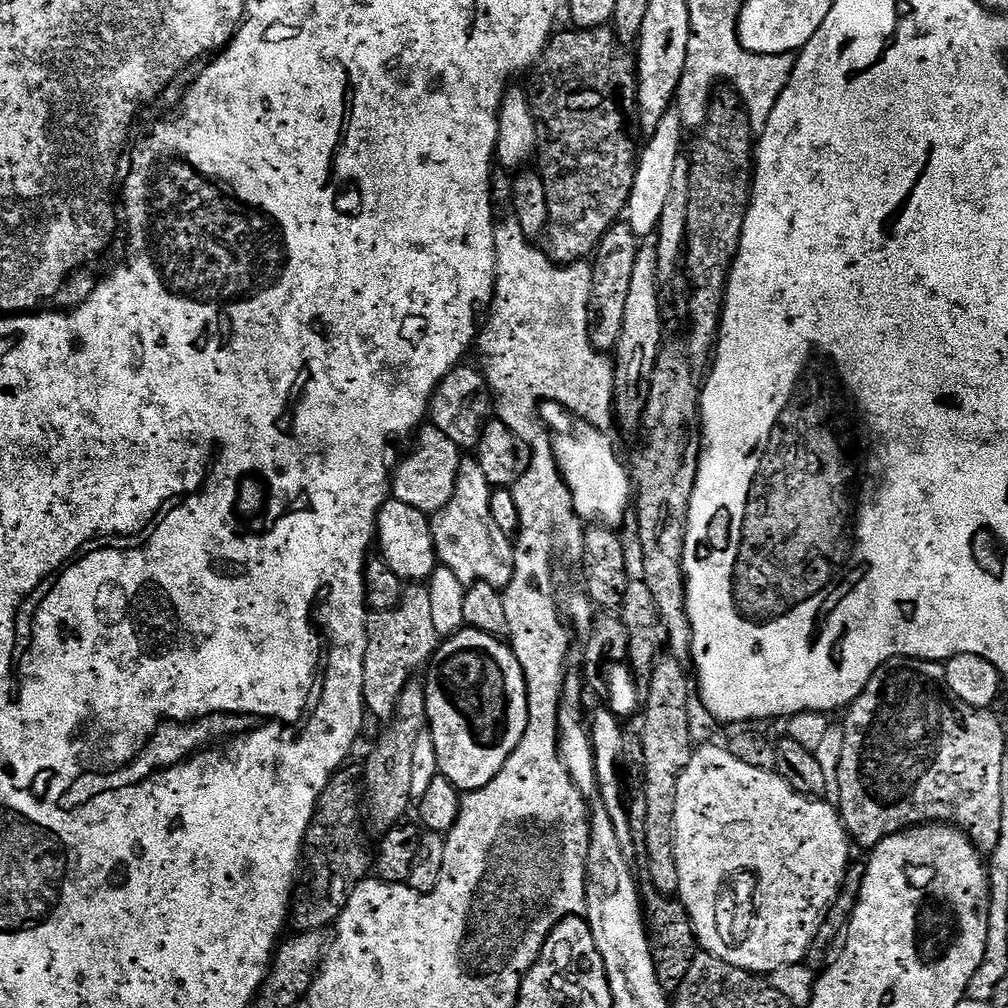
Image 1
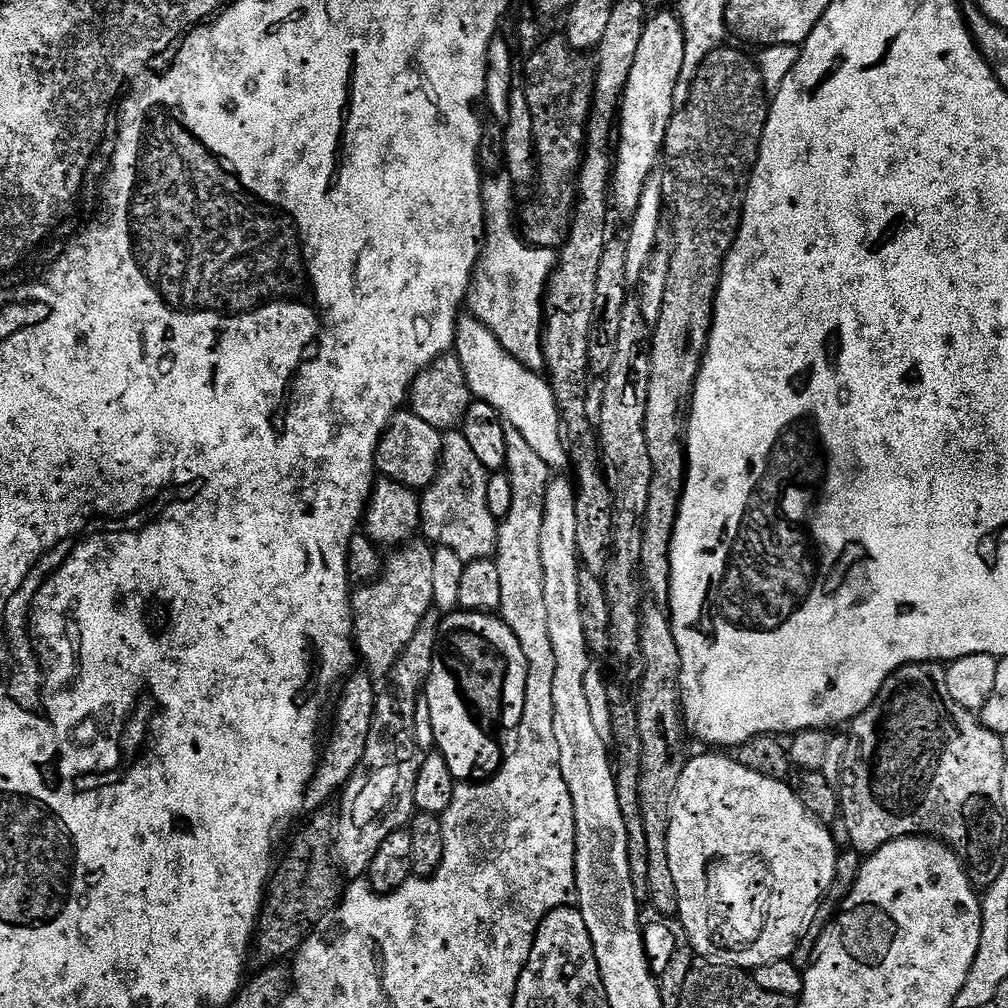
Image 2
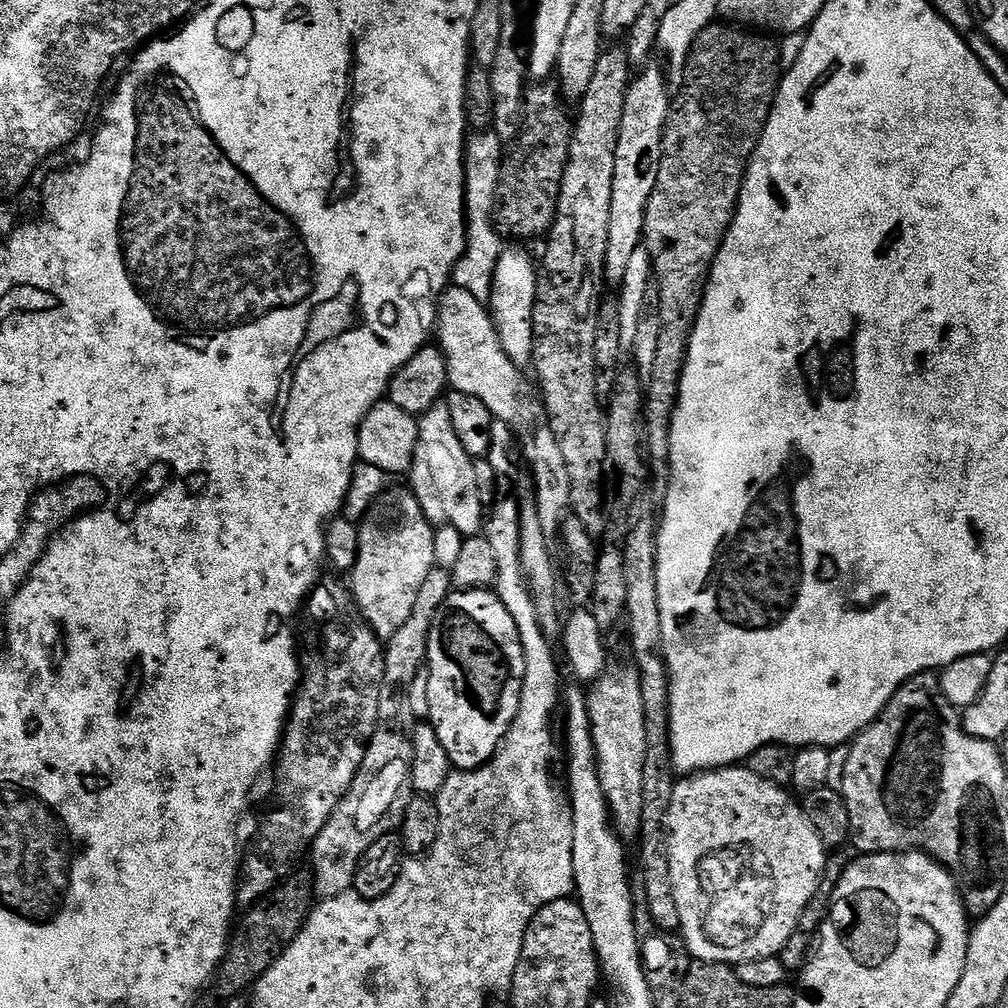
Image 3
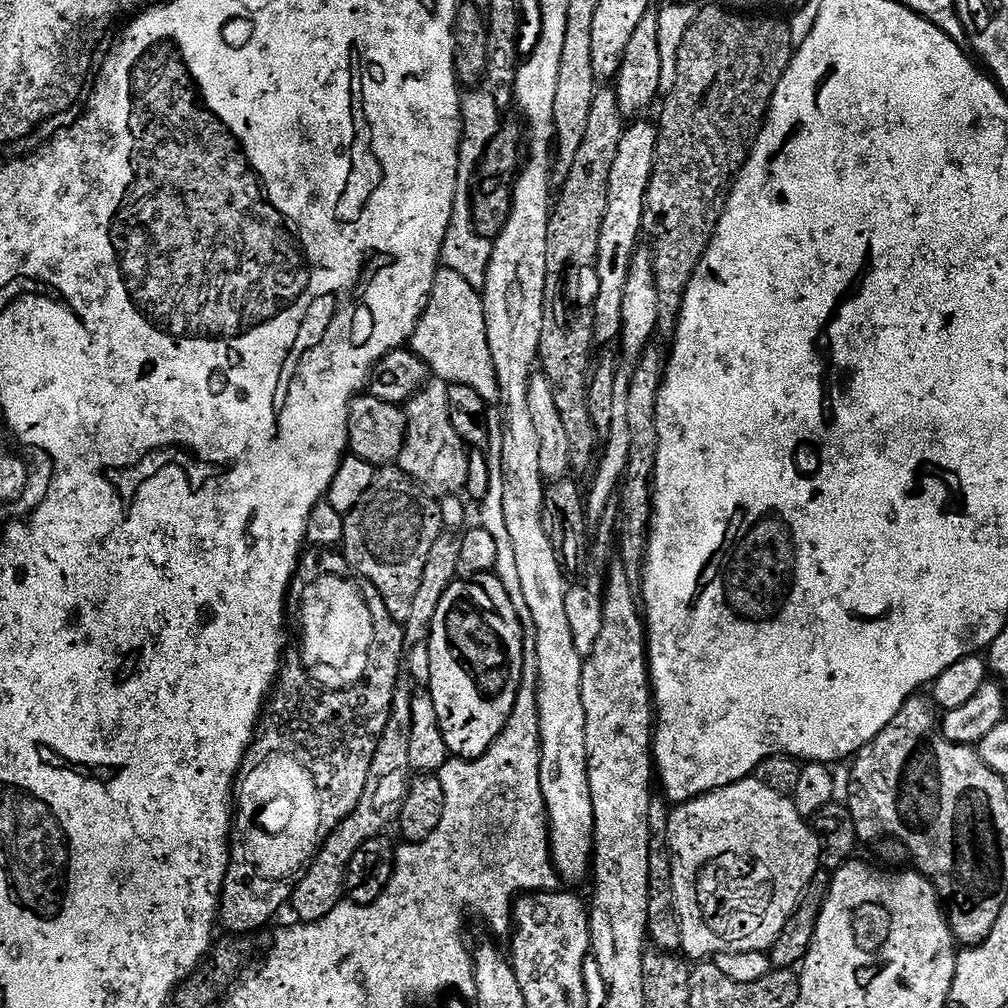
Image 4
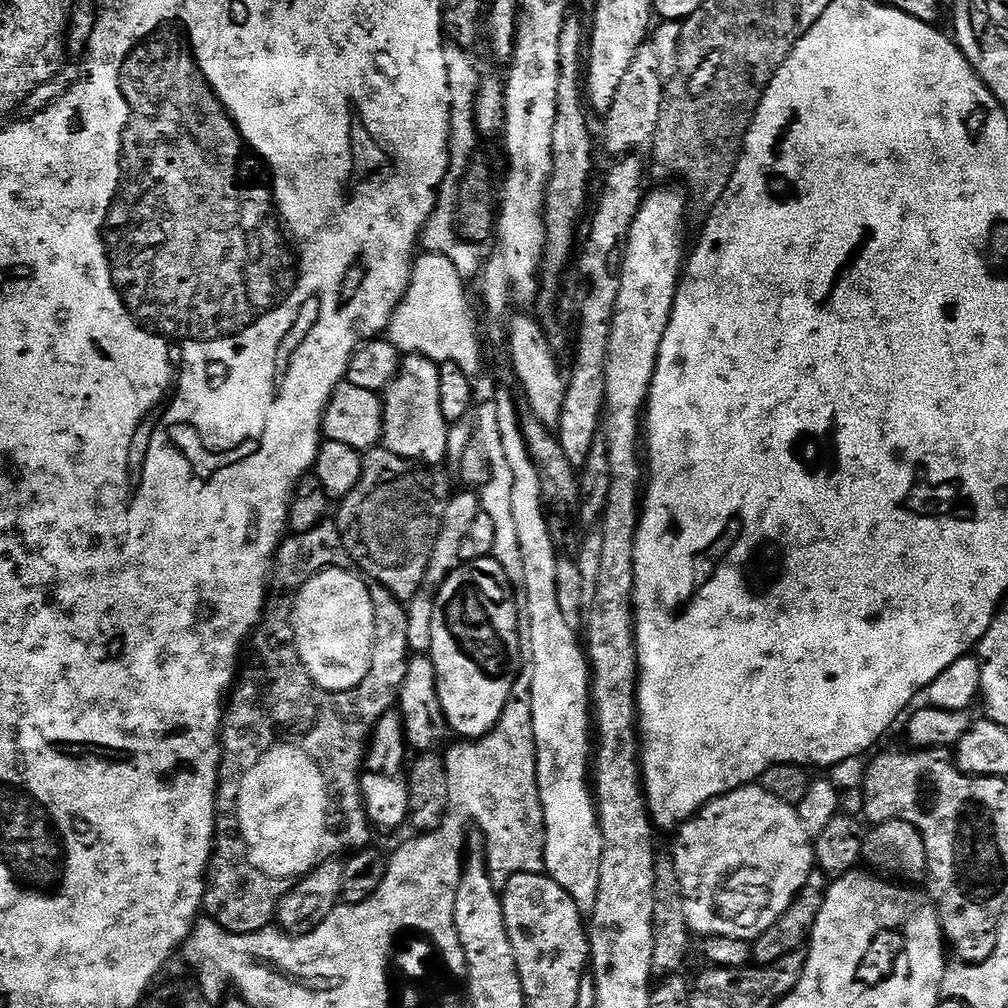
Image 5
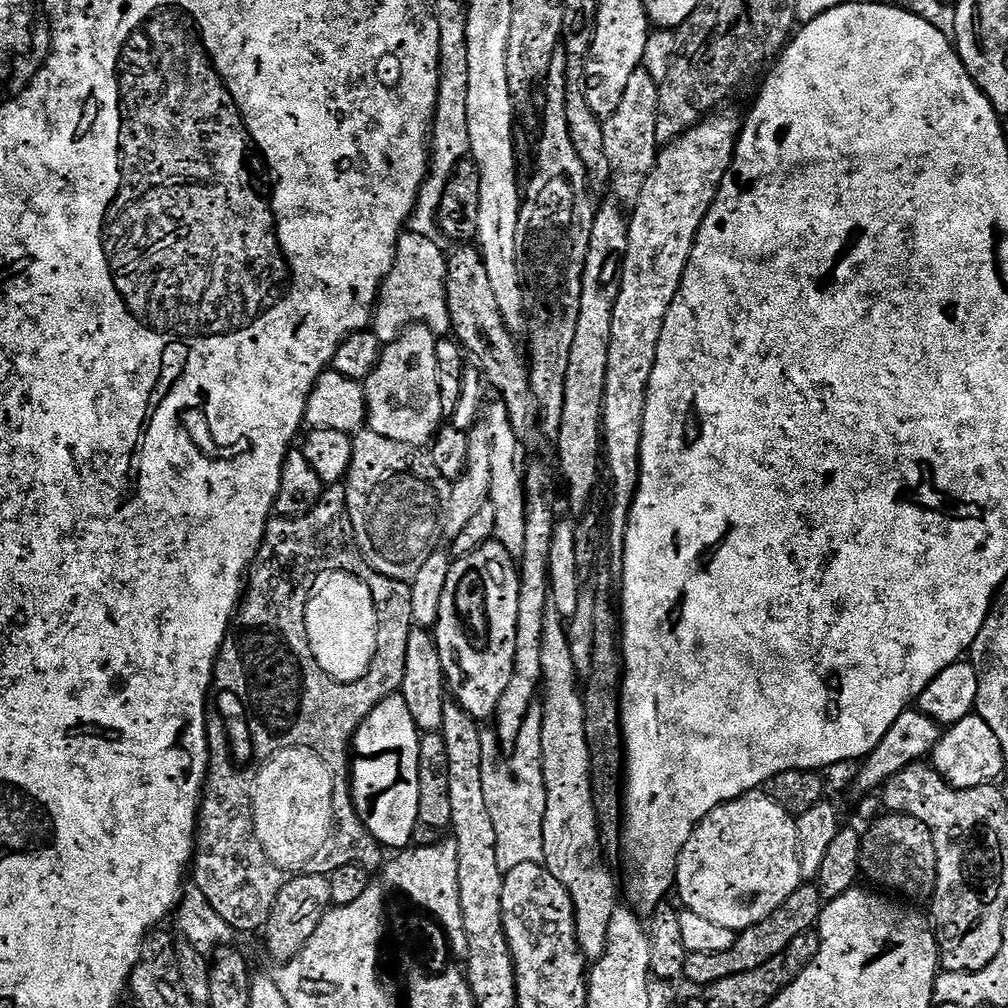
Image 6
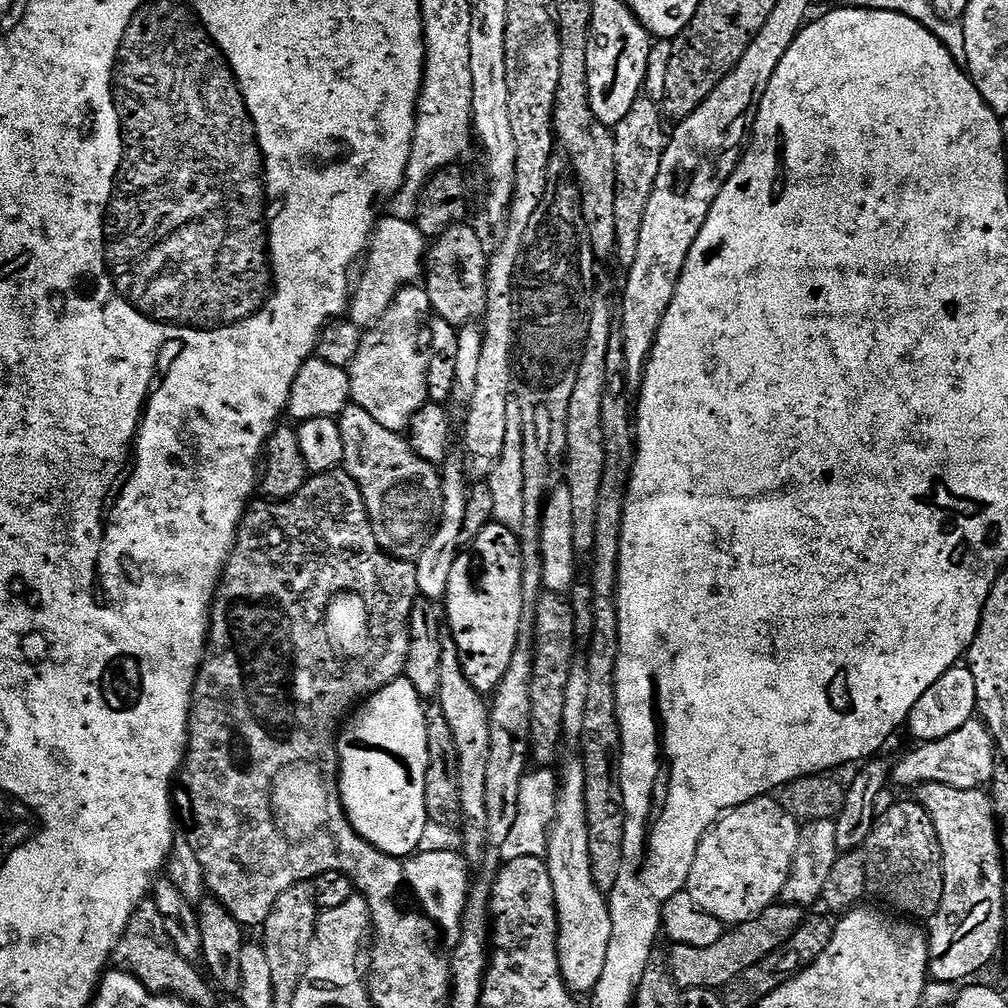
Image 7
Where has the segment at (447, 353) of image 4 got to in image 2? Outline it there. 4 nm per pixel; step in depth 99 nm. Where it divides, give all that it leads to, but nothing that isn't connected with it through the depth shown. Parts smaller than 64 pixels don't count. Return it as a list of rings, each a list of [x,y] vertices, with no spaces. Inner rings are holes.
[[[471,314],[461,315],[456,322],[454,355],[458,362],[462,362],[466,382],[475,399],[494,406],[505,424],[514,426],[522,438],[526,438],[534,454],[538,454],[551,471],[562,470],[567,464],[569,467],[570,454],[567,454],[562,438],[560,408],[556,404],[551,384],[543,375],[513,358],[484,323]]]

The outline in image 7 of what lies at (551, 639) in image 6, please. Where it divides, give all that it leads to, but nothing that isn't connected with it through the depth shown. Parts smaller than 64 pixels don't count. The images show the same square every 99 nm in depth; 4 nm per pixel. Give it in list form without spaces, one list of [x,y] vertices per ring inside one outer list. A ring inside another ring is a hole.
[[[573,758],[562,772],[562,783],[558,788],[556,816],[552,819],[552,827],[548,830],[548,855],[546,863],[550,870],[550,878],[554,882],[554,898],[556,899],[556,949],[560,973],[564,985],[569,992],[591,994],[598,986],[598,978],[602,978],[602,970],[606,970],[606,950],[610,950],[610,910],[605,893],[594,886],[594,874],[590,874],[590,838],[586,826],[586,806],[584,805],[584,766],[579,759]]]

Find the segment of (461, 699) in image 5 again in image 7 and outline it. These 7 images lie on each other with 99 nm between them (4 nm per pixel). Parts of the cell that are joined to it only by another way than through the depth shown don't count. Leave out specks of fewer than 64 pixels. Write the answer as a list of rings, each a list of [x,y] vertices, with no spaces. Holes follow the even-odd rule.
[[[495,522],[488,523],[472,544],[457,555],[454,570],[450,570],[450,586],[442,601],[442,612],[470,686],[481,694],[495,692],[510,666],[510,658],[514,658],[522,618],[522,554],[520,537],[513,529]]]

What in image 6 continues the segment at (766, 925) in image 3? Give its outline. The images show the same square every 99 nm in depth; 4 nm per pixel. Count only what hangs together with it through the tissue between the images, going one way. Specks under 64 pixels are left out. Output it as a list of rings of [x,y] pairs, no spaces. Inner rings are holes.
[[[757,790],[718,806],[696,827],[694,834],[690,834],[678,858],[674,888],[677,893],[680,891],[680,900],[687,911],[739,934],[774,914],[774,910],[783,906],[800,889],[801,883],[800,847],[795,819],[782,810],[782,806],[778,806],[778,802],[774,802],[767,791]]]

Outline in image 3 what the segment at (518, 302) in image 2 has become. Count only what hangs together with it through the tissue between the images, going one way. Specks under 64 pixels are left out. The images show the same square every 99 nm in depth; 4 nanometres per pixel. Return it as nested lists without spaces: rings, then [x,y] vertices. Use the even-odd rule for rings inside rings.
[[[473,131],[464,141],[464,218],[468,225],[468,237],[466,238],[466,250],[462,258],[452,271],[451,283],[458,288],[464,288],[474,298],[488,302],[492,298],[492,272],[498,266],[498,258],[504,253],[506,247],[500,232],[496,228],[496,191],[500,181],[500,165],[506,155],[505,141],[498,138],[494,131]]]

